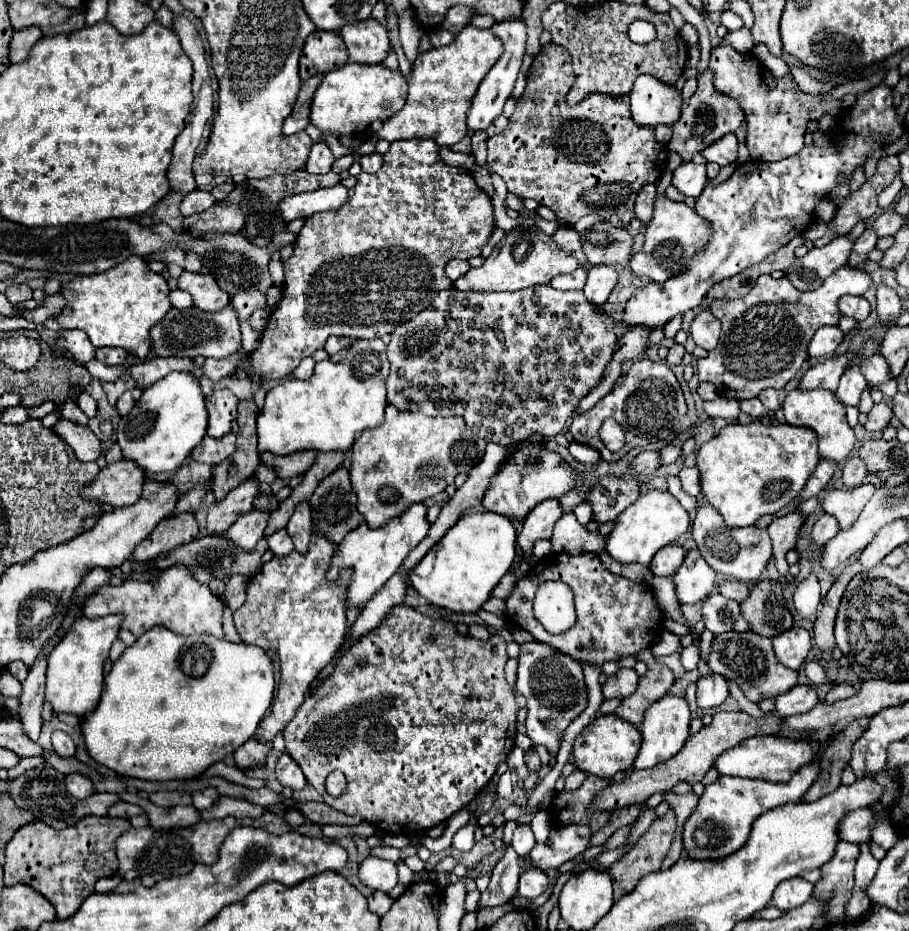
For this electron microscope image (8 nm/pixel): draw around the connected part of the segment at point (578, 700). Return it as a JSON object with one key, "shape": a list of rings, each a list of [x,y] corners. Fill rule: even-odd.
{"shape":[[[525,642],[521,644],[515,688],[527,700],[527,732],[525,734],[531,738],[535,746],[545,746],[549,754],[555,756],[559,750],[561,734],[587,708],[589,692],[581,672],[581,664],[571,656],[565,656],[543,642]],[[553,716],[557,720],[557,728],[553,732],[547,732],[543,728],[543,722]]]}

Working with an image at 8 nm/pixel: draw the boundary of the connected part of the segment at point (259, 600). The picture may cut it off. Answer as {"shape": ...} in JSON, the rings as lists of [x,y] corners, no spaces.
{"shape":[[[313,534],[309,552],[273,556],[247,584],[245,604],[233,612],[235,628],[243,642],[265,650],[277,650],[281,660],[281,680],[271,712],[261,722],[291,722],[295,710],[315,680],[317,672],[337,654],[347,630],[347,596],[339,582],[327,580],[327,570],[337,546]]]}

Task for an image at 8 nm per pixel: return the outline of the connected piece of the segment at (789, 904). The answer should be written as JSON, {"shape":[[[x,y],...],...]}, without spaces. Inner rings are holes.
{"shape":[[[791,878],[783,880],[775,892],[773,892],[773,906],[777,906],[781,912],[789,912],[803,902],[807,902],[813,894],[813,884],[807,882],[805,878]]]}

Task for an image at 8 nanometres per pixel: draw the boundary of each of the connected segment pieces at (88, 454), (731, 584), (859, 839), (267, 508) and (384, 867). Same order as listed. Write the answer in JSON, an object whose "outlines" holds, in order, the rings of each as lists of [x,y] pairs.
{"outlines":[[[[61,418],[53,430],[71,444],[71,448],[75,450],[75,456],[79,462],[95,462],[103,450],[101,450],[101,442],[99,438],[89,430],[89,426],[77,426],[73,422],[67,422],[65,418]]],[[[727,578],[727,580],[721,580],[721,584],[719,584],[719,592],[721,592],[725,598],[743,602],[743,600],[747,600],[747,596],[749,596],[749,586],[743,584],[743,582],[739,582],[739,580]]],[[[871,808],[867,810],[855,810],[843,818],[843,828],[839,830],[839,836],[847,842],[865,844],[871,842],[871,830],[877,822],[877,816]]],[[[259,494],[257,498],[255,498],[255,502],[253,502],[253,506],[257,508],[257,510],[263,510],[263,512],[273,512],[273,510],[277,510],[277,500],[273,498],[273,496],[265,496],[265,494]]],[[[369,856],[359,866],[359,880],[373,890],[389,892],[397,886],[397,866],[389,860]]]]}

